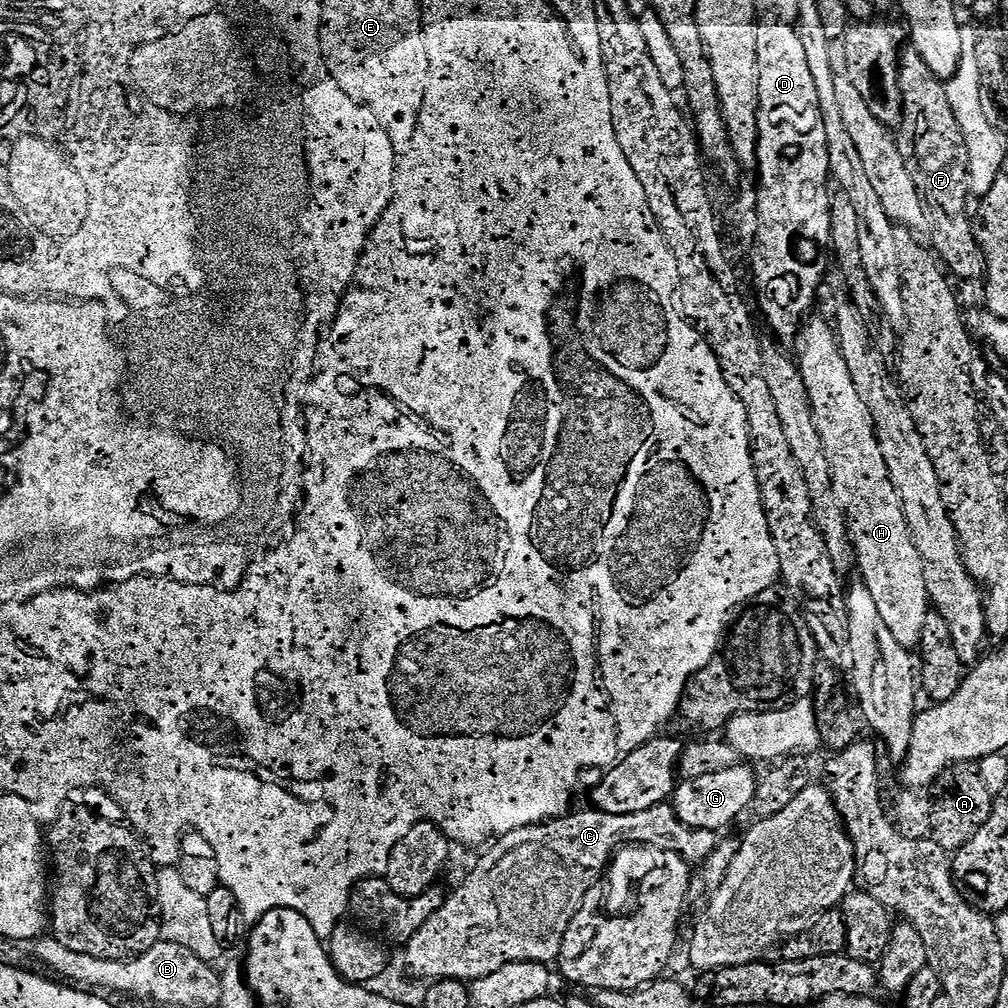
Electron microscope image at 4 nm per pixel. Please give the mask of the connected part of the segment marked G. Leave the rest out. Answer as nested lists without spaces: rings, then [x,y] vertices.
[[[743,766],[718,770],[718,774],[702,774],[702,778],[681,779],[670,797],[670,803],[677,819],[688,828],[719,833],[720,828],[734,823],[743,812],[751,809],[757,779],[755,771],[752,773]]]

